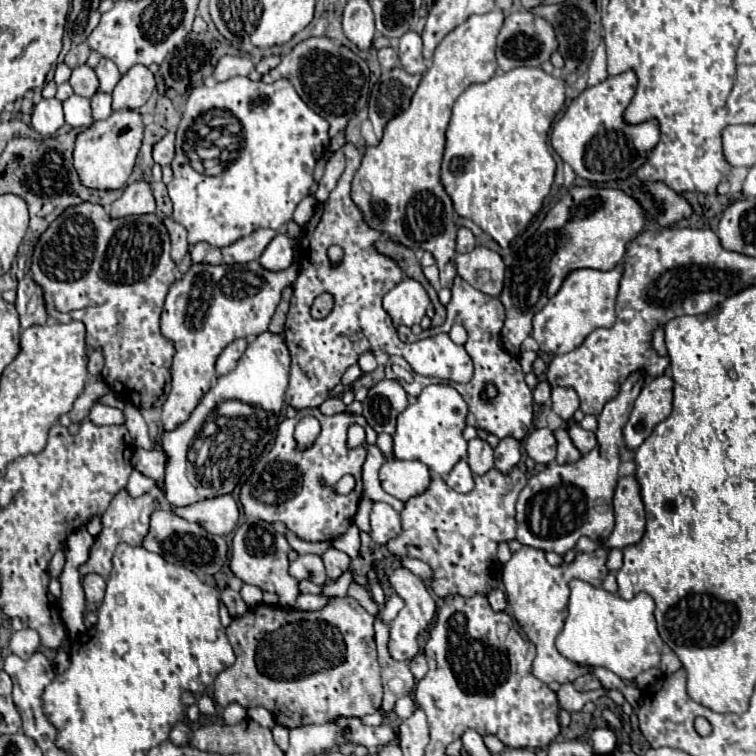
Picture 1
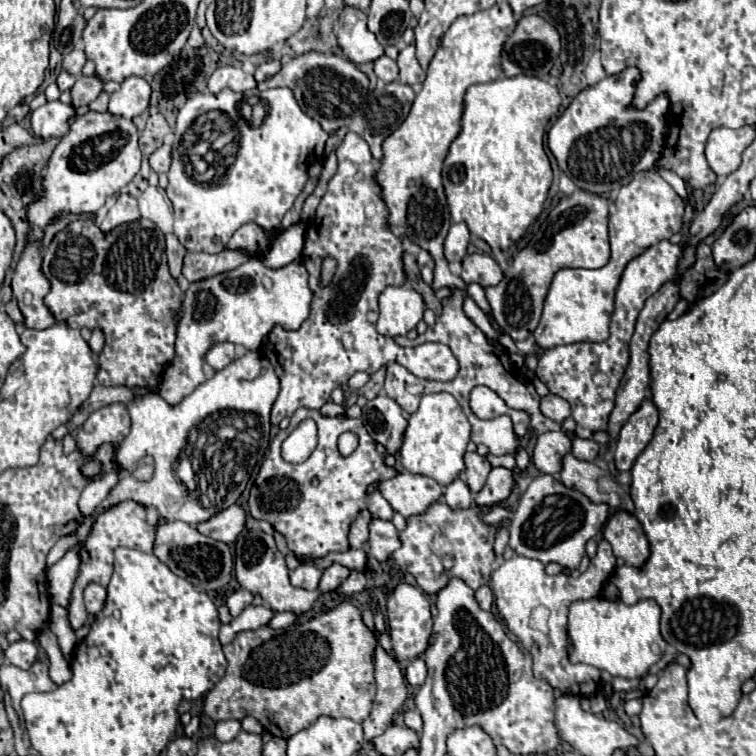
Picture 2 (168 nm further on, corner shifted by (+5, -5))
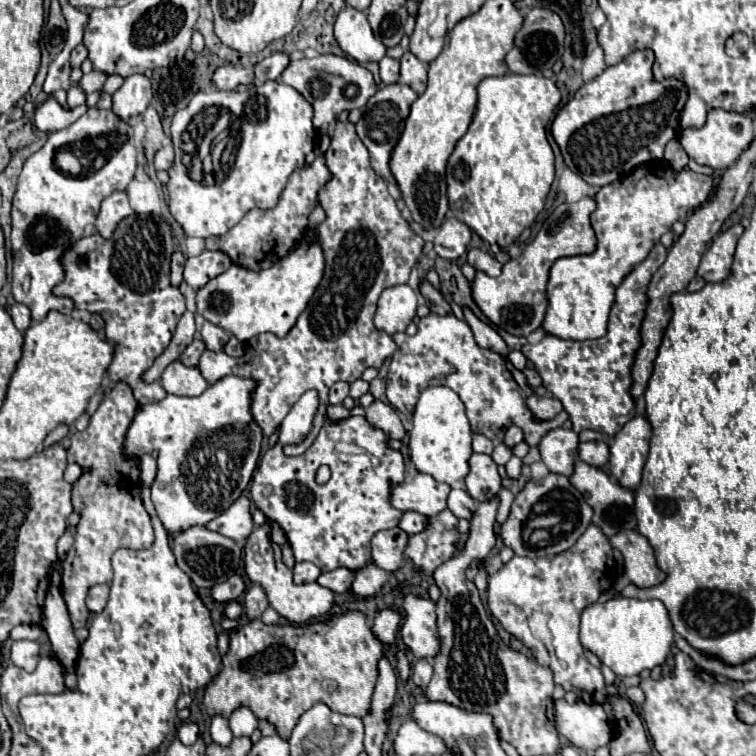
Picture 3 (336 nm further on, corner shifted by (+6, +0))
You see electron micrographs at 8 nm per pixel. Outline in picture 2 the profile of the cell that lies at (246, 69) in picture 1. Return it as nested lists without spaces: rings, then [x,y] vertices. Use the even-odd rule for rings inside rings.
[[[221,66],[221,68],[217,68],[211,74],[211,78],[209,78],[209,90],[213,94],[217,94],[223,88],[231,88],[235,92],[245,92],[245,90],[257,88],[257,82],[255,82],[255,78],[251,74],[243,72],[237,66]]]

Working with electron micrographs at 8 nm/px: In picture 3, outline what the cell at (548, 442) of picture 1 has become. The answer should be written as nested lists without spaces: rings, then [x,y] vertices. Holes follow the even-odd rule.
[[[552,429],[538,445],[542,461],[552,473],[570,477],[578,459],[578,433],[572,429]]]

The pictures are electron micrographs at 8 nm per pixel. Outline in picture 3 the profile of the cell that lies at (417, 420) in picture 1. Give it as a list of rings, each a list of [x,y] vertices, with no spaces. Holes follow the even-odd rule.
[[[444,385],[426,387],[420,393],[412,417],[408,447],[410,447],[410,459],[416,465],[416,469],[420,473],[432,475],[436,481],[452,485],[468,475],[470,471],[468,459],[472,455],[472,429],[464,411],[464,403],[450,387]]]

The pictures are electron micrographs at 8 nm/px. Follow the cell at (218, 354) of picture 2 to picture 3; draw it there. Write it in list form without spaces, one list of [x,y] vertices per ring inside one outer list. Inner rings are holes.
[[[204,321],[200,335],[210,351],[220,351],[228,341],[228,333],[222,327],[216,327],[214,323],[208,323],[208,321]]]

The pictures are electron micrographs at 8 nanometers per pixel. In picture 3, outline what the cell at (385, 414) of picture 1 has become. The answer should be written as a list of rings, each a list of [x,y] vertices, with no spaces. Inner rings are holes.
[[[378,399],[366,409],[366,419],[374,427],[382,429],[390,439],[402,439],[406,435],[406,429],[402,425],[396,409],[386,405],[386,403],[382,403],[382,401],[378,401]]]

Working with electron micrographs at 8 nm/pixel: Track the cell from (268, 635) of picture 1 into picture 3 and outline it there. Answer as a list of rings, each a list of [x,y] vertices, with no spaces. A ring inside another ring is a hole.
[[[348,611],[322,623],[298,627],[264,625],[260,619],[254,619],[230,633],[230,651],[222,657],[222,671],[204,693],[204,705],[212,717],[230,717],[236,707],[246,705],[258,719],[272,723],[282,739],[290,739],[300,715],[318,701],[336,713],[364,717],[370,711],[370,699],[378,679],[378,661],[382,657],[382,643],[372,635],[360,611]],[[300,633],[304,633],[302,643]],[[296,649],[298,655],[294,655]],[[268,665],[272,665],[272,669],[268,669]],[[276,671],[284,673],[284,677],[276,679],[272,675]]]

